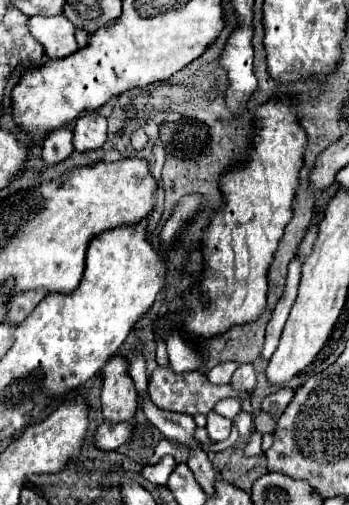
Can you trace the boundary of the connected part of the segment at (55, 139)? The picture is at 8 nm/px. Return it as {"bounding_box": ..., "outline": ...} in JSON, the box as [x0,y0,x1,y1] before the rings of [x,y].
{"bounding_box":[42,128,72,166],"outline":[[[60,128],[54,134],[50,134],[50,138],[44,142],[42,160],[46,166],[56,166],[62,160],[66,160],[72,154],[72,150],[72,132],[68,128]]]}

